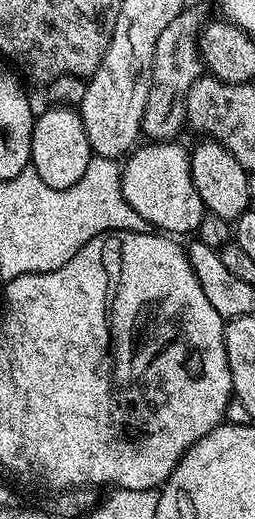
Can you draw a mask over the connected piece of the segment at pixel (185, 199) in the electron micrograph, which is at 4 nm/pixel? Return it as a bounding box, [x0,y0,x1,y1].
[122,141,206,235]

